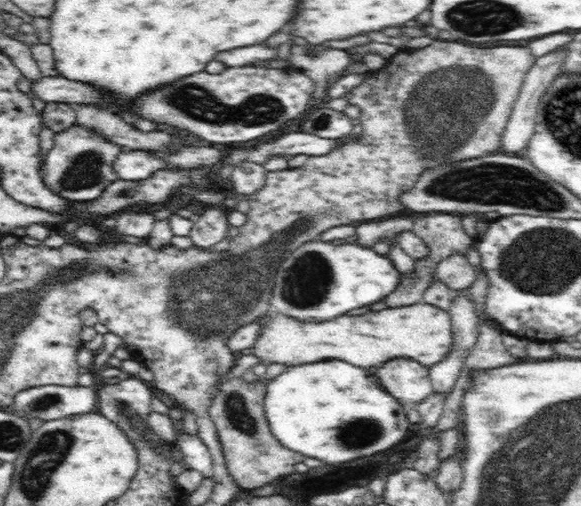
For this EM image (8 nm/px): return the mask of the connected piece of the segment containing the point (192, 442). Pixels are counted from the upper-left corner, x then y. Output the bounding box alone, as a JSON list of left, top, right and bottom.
[171,430,214,477]

